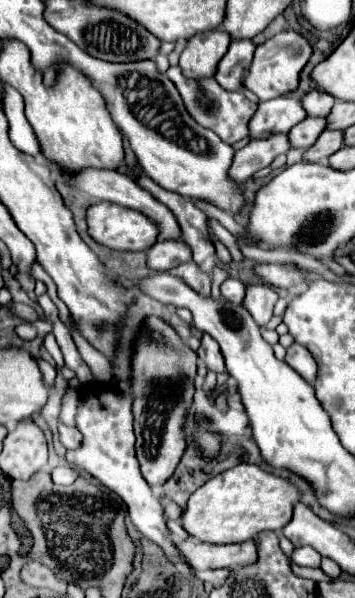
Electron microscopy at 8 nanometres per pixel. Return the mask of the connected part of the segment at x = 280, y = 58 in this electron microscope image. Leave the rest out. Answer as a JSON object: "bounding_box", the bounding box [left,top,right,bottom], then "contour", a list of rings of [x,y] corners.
{"bounding_box":[243,32,311,102],"contour":[[[279,32],[255,48],[253,62],[251,62],[247,78],[243,80],[243,86],[247,90],[255,92],[261,102],[271,100],[271,98],[279,98],[287,92],[295,92],[299,86],[299,74],[301,74],[303,66],[309,62],[309,58],[311,58],[311,46],[301,34]]]}

